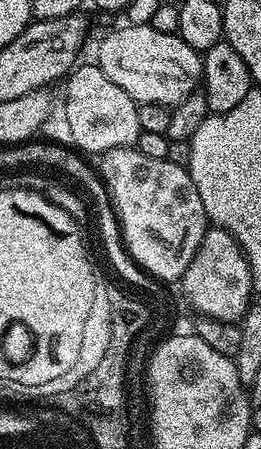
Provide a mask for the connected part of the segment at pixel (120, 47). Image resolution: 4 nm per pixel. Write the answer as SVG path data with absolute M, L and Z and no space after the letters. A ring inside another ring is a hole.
M150 25L124 26L102 37L95 63L137 104L154 103L172 109L202 86L202 52L191 49L180 35L161 33Z

